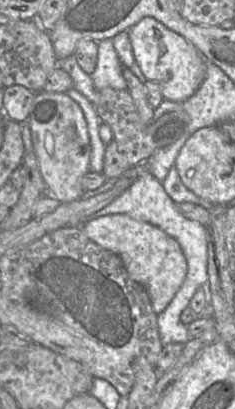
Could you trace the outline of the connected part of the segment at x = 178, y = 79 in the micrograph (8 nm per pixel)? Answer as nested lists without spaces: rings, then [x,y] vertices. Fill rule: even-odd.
[[[152,17],[141,19],[128,34],[137,64],[147,80],[159,84],[164,99],[184,102],[197,91],[205,78],[207,61],[194,45]]]

